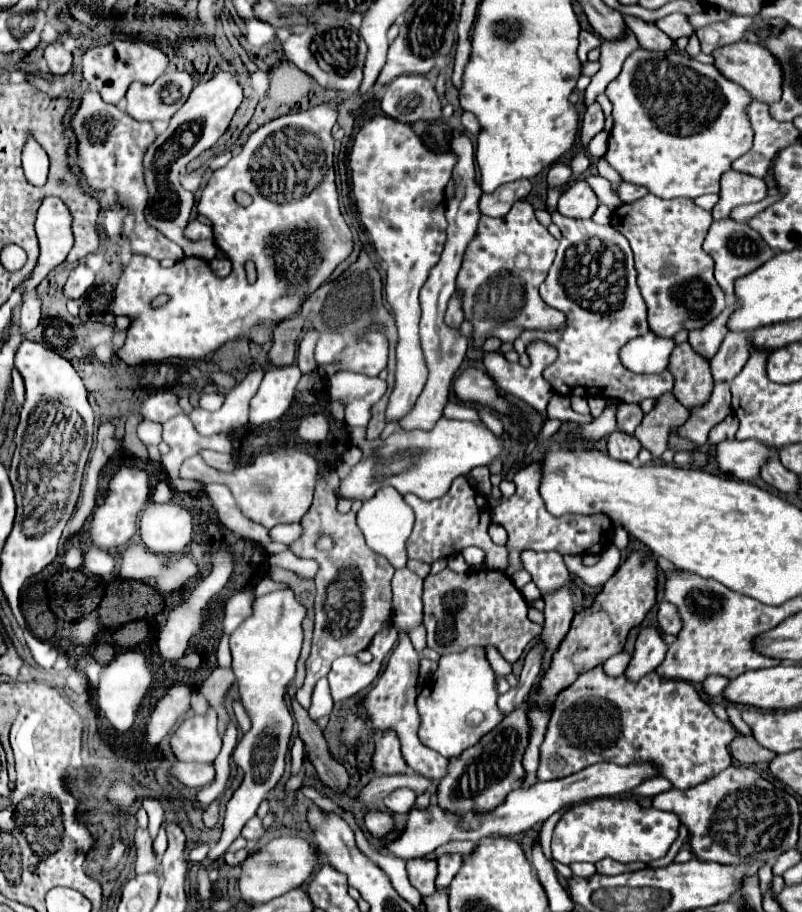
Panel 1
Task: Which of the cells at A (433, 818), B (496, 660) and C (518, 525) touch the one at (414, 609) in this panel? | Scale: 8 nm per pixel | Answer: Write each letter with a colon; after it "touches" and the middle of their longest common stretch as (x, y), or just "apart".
A: apart
B: apart
C: apart

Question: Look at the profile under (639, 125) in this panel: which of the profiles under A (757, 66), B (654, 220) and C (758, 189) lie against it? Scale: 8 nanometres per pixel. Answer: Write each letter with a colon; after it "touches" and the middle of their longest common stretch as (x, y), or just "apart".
A: touches (732, 81)
B: touches (670, 198)
C: touches (720, 179)

